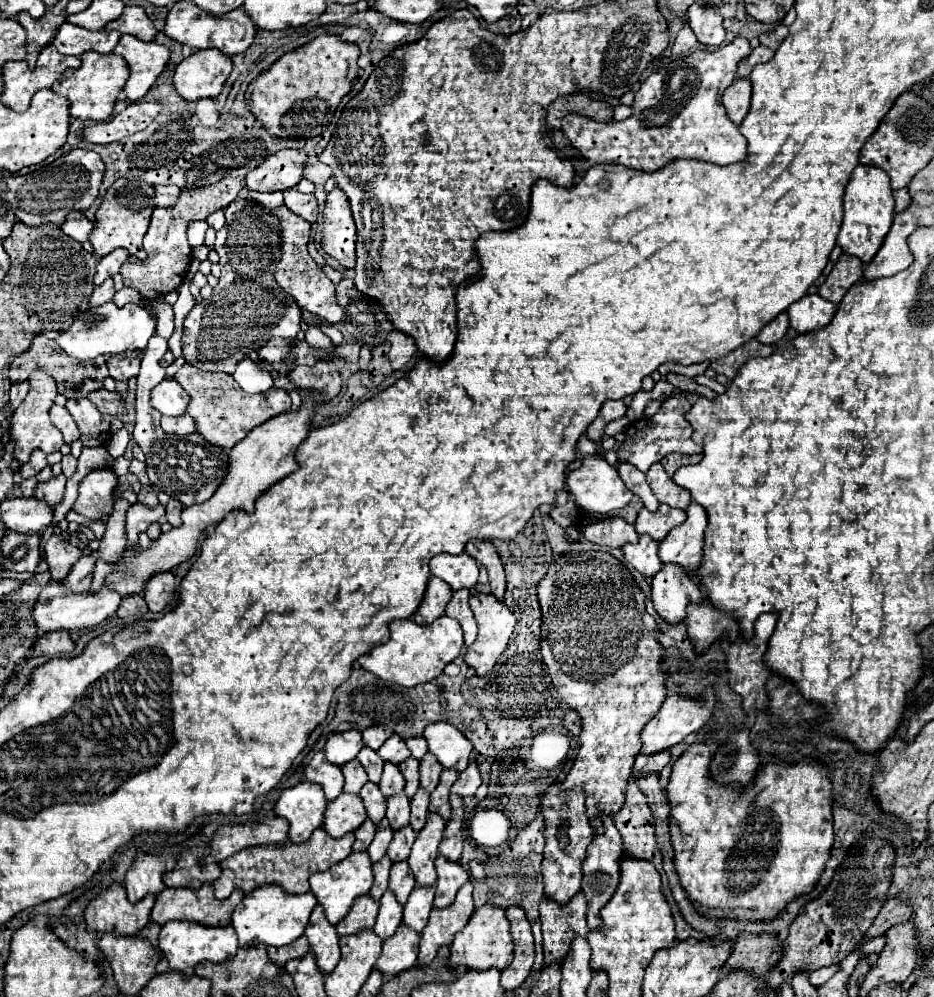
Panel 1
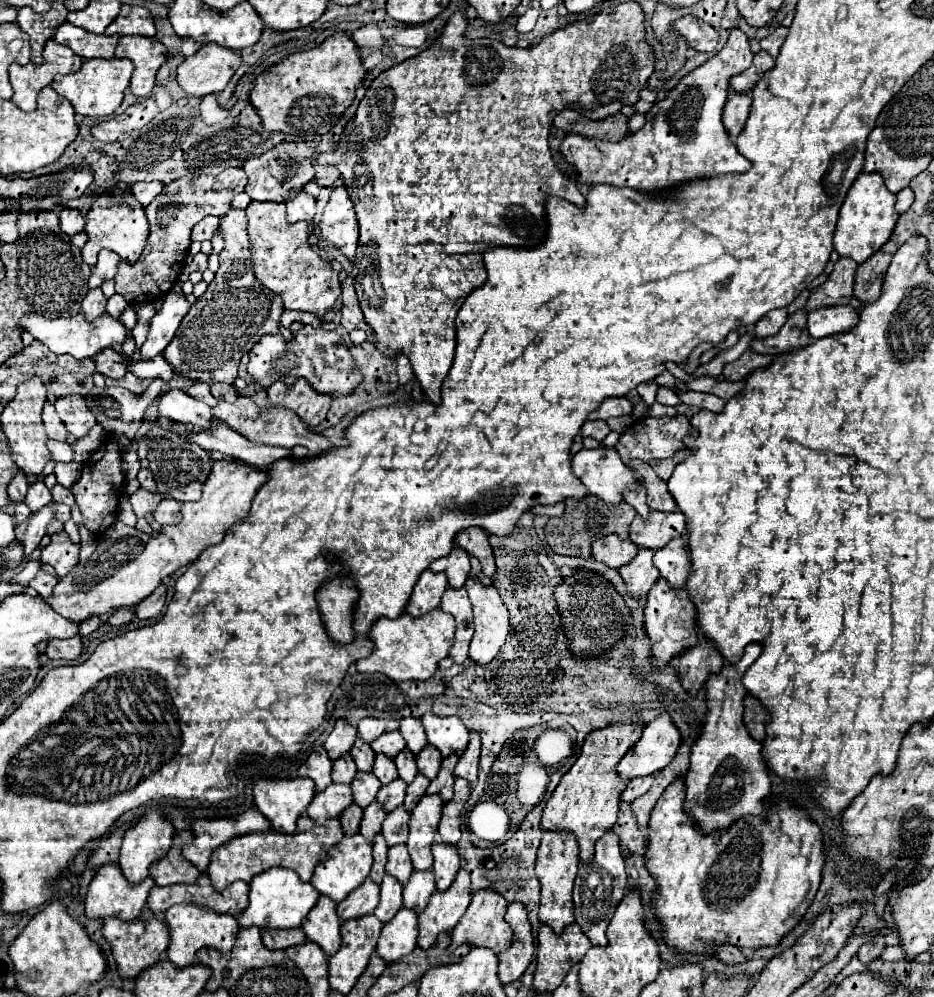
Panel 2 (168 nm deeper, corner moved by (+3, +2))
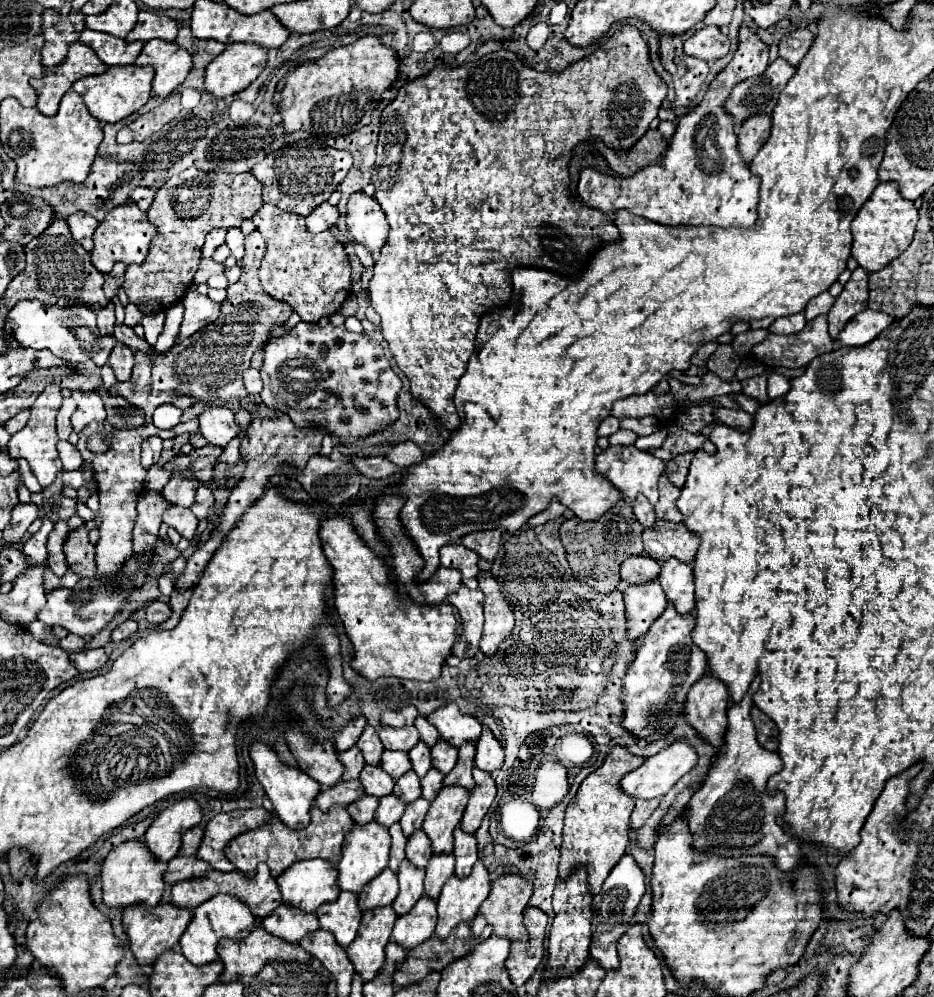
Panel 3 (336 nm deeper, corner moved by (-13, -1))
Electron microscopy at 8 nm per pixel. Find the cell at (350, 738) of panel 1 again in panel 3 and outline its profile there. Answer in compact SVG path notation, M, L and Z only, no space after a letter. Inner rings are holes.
M358 716L358 718L354 718L340 734L336 734L336 750L338 752L346 752L348 748L352 748L356 742L358 742L358 738L360 738L360 734L364 732L364 726L366 726L366 720L364 720L364 716Z

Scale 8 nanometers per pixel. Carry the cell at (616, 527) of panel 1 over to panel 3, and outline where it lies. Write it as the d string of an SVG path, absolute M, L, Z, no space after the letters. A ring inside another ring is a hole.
M628 556L620 566L620 576L628 584L642 584L660 574L660 564L650 556Z

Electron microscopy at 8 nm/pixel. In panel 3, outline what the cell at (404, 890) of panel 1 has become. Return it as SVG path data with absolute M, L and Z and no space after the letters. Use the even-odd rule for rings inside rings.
M416 832L416 836L408 838L406 844L406 858L420 870L426 868L428 860L432 858L432 850L430 850L430 840L424 836L424 832Z

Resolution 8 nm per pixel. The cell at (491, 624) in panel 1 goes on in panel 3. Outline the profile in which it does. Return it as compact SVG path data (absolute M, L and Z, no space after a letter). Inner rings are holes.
M490 572L478 574L480 590L484 592L484 634L480 640L480 650L486 656L494 656L500 648L502 640L514 630L514 612L506 604L504 594L498 582L492 578Z

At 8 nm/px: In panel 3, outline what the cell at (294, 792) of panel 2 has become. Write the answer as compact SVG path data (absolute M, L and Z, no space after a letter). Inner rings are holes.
M254 742L250 748L250 758L256 766L256 778L264 786L266 796L272 802L272 812L288 826L294 830L304 830L310 824L310 808L314 806L318 794L320 794L320 784L312 780L306 772L286 766L284 762L278 760L278 756L264 744L264 742Z

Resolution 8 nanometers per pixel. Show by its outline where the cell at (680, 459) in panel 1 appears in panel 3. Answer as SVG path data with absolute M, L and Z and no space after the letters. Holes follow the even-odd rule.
M686 452L686 454L680 454L676 458L672 458L668 464L666 464L666 476L668 480L682 488L684 486L684 480L686 480L686 474L688 474L688 468L690 468L690 460L694 458L694 452Z

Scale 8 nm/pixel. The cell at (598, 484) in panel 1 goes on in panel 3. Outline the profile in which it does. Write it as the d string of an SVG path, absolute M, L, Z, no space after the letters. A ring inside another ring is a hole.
M608 446L596 456L596 472L602 474L618 492L624 496L624 500L632 502L638 494L644 494L652 504L658 500L658 478L664 472L664 462L650 452L642 452L636 446Z

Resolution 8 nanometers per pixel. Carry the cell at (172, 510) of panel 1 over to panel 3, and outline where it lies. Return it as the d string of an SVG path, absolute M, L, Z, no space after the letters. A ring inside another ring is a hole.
M170 506L164 510L164 516L162 520L176 528L184 538L194 538L194 532L196 532L196 526L198 526L198 518L181 506Z

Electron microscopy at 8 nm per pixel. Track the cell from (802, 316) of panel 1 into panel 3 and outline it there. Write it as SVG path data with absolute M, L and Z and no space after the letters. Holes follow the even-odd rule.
M866 308L860 314L856 314L852 320L848 320L848 324L838 334L838 340L844 346L864 346L872 342L890 322L892 316Z

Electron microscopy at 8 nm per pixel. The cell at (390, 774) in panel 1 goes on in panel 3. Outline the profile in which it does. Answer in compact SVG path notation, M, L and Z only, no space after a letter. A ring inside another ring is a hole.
M384 752L382 756L382 770L388 772L394 780L398 780L400 776L404 776L406 772L410 772L410 760L406 752Z

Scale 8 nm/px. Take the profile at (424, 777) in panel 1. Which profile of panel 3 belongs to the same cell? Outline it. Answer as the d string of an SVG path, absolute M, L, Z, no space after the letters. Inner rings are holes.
M440 740L440 744L430 748L430 752L432 752L432 766L442 774L448 774L456 766L458 748L452 748L448 742Z

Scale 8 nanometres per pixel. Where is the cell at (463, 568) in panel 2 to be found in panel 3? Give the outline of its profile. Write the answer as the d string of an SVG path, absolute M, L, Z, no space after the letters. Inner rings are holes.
M454 544L454 546L444 546L440 550L440 564L444 568L454 568L460 570L462 574L462 584L466 588L476 590L478 588L478 554L464 548L462 544Z

